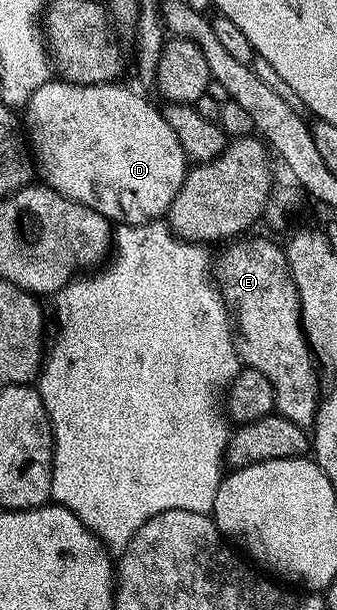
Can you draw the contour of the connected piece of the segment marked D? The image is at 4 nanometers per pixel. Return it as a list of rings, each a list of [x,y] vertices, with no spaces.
[[[52,78],[45,82],[29,98],[24,107],[24,130],[27,135],[28,145],[31,149],[31,157],[35,162],[35,171],[37,177],[54,191],[60,192],[61,195],[68,196],[94,211],[100,212],[111,221],[119,225],[138,225],[144,222],[157,221],[161,219],[170,209],[172,200],[175,199],[176,193],[180,190],[186,178],[186,172],[189,170],[190,161],[186,157],[184,148],[180,145],[180,140],[176,137],[176,132],[172,131],[172,126],[168,124],[163,116],[161,109],[156,105],[148,102],[138,93],[130,90],[126,86],[120,86],[121,83],[102,83],[100,85],[73,85],[70,82],[58,78]]]

